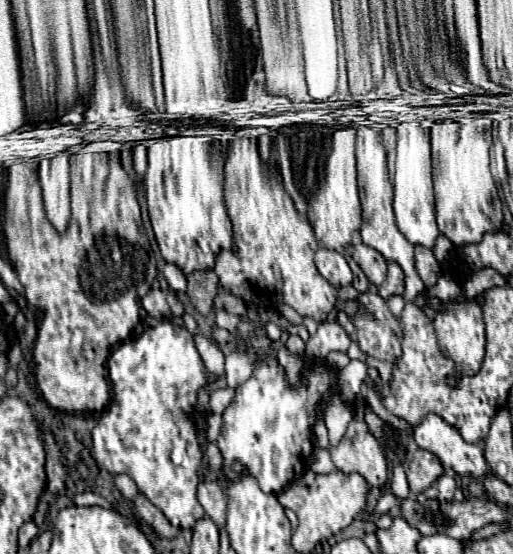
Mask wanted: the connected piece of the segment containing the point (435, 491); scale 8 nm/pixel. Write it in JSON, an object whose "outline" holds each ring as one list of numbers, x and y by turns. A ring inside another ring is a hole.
{"outline":[[443,474,435,484,431,484,425,492,427,498,435,498,439,502,451,502,455,494,455,480,449,474]]}

